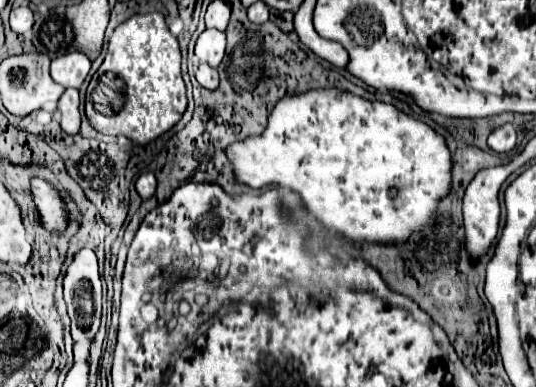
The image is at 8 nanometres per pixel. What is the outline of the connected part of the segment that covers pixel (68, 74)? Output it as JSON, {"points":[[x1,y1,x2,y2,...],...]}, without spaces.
{"points":[[75,51,75,53,63,55,63,57,57,57,51,61,51,77,63,87,79,89,83,79,89,73,89,67,91,67,89,57]]}

